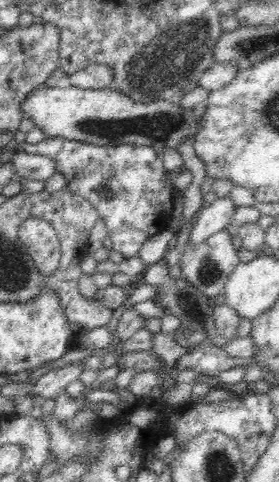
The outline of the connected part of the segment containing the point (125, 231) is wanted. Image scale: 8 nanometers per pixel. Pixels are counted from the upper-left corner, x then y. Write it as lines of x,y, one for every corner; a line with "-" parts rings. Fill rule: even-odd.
47,137
38,143
24,142
24,153
48,157
56,163
56,171
65,179
68,190
88,200
96,209
100,220
107,229
107,237
112,241
111,247
119,251
124,257
134,257
139,249
157,233
167,228
172,218
173,203
175,201
175,187
173,174
163,166
162,157
158,156
155,149
146,145
96,145
84,141
67,140
62,137

